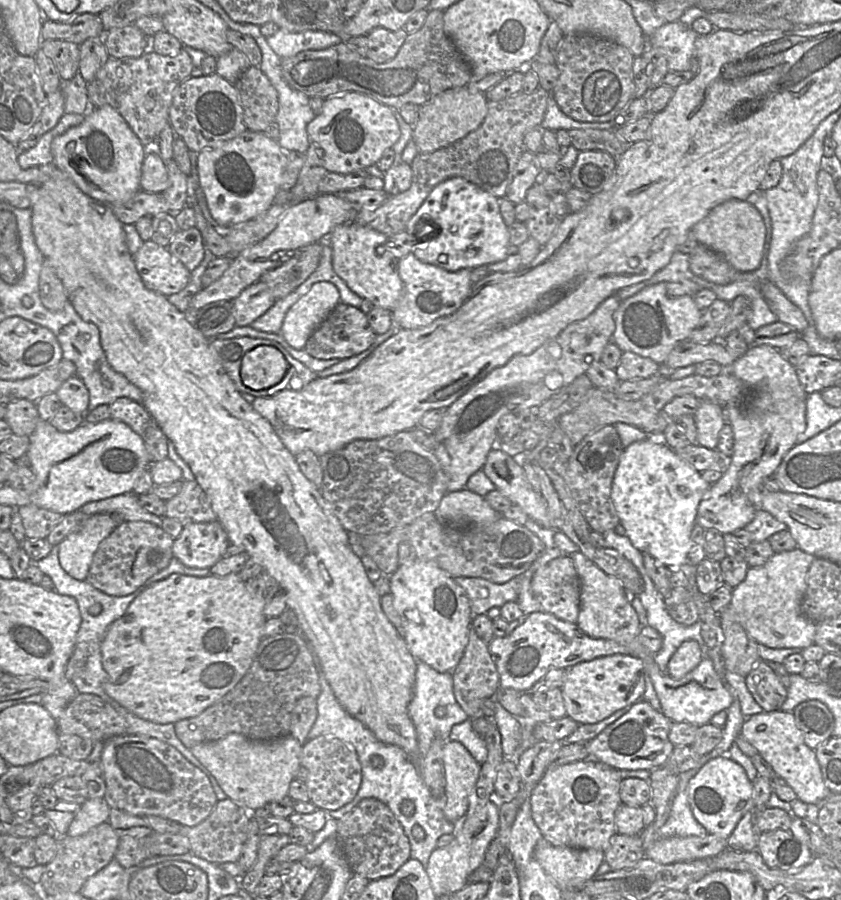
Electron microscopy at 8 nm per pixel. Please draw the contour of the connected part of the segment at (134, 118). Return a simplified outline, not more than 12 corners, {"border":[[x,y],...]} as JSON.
{"border":[[146,51],[109,56],[88,100],[117,110],[148,152],[169,123],[177,88],[194,69]]}

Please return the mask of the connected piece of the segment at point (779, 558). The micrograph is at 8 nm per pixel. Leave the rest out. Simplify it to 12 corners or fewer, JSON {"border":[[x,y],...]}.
{"border":[[796,547],[749,567],[734,619],[769,648],[805,649],[815,557]]}

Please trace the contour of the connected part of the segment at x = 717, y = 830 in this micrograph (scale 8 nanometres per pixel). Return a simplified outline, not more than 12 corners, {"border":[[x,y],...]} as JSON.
{"border":[[715,757],[690,779],[688,800],[709,834],[728,839],[754,809],[741,765]]}

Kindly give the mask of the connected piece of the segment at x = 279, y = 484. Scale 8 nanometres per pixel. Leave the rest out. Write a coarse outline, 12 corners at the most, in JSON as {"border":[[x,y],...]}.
{"border":[[59,168],[32,230],[340,705],[418,759],[416,659],[320,488]]}

